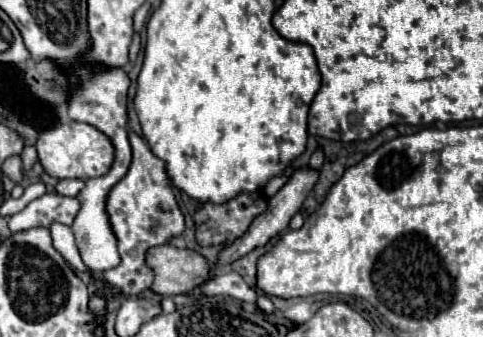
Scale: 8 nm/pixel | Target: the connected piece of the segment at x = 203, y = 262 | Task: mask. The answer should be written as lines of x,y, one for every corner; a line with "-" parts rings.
172,244
150,248
146,262
156,274
152,290
162,296
188,294
214,276
212,264
202,254

